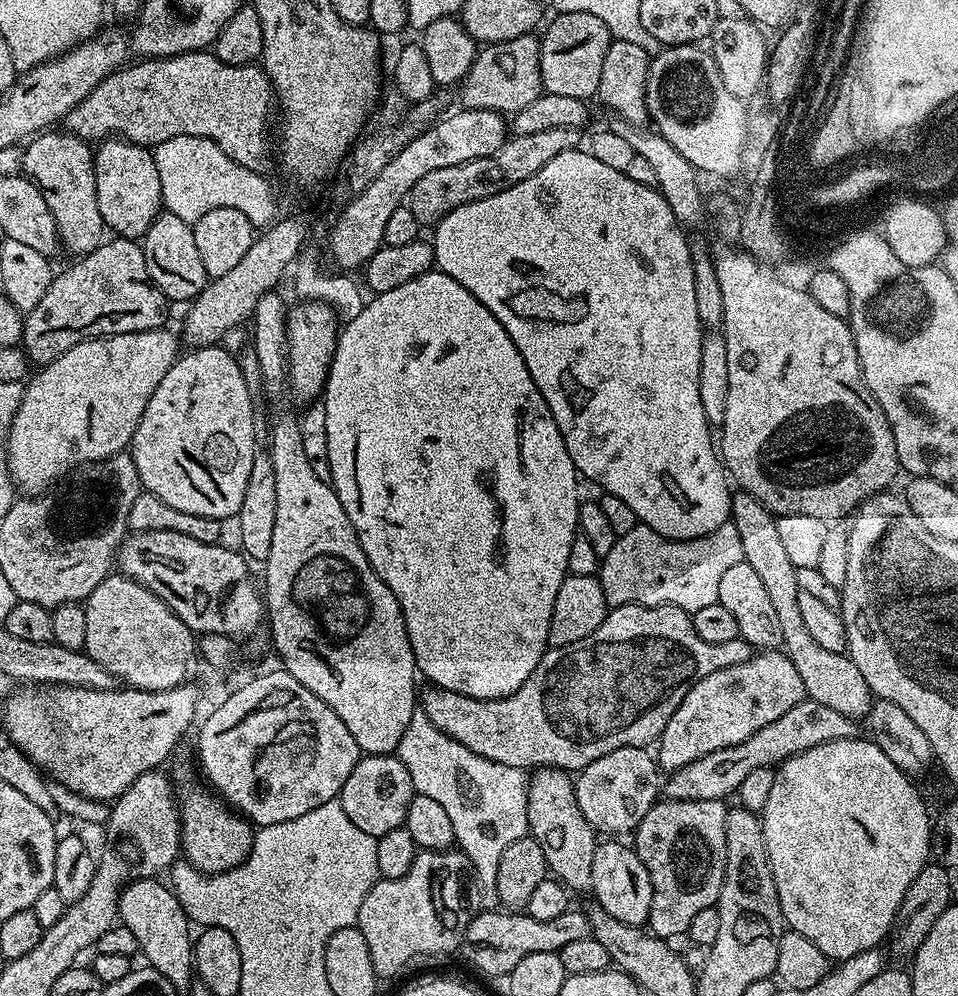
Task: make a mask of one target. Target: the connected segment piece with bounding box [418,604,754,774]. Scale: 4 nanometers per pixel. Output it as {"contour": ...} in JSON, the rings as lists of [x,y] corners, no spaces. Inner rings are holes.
{"contour":[[[623,604],[609,611],[608,617],[582,642],[574,642],[561,648],[549,647],[544,657],[534,666],[534,674],[522,682],[514,694],[497,700],[479,700],[466,694],[454,694],[454,690],[428,686],[419,693],[418,704],[450,738],[462,742],[474,754],[502,762],[502,766],[514,766],[525,770],[538,768],[562,768],[569,774],[579,774],[602,754],[610,754],[619,748],[648,748],[660,739],[670,714],[682,706],[682,698],[702,678],[711,672],[726,670],[746,662],[754,654],[751,644],[745,640],[734,642],[702,642],[694,634],[689,613],[667,604],[666,606],[642,606]]]}

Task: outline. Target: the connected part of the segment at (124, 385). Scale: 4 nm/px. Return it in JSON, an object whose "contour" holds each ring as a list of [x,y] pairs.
{"contour":[[[163,327],[83,340],[66,350],[66,354],[43,365],[37,371],[40,373],[27,381],[21,405],[9,428],[7,444],[9,474],[21,493],[47,493],[53,487],[51,484],[62,479],[71,468],[76,470],[86,464],[107,462],[131,445],[138,422],[146,410],[146,402],[150,402],[150,394],[158,390],[158,382],[166,378],[166,370],[170,370],[182,352],[177,333],[175,336],[168,331],[167,327]]]}

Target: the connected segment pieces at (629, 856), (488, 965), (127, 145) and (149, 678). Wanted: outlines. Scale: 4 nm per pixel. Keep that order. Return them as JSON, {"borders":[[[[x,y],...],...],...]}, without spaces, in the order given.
{"borders":[[[[608,838],[597,843],[594,850],[594,866],[592,867],[592,891],[595,903],[600,905],[610,918],[618,918],[618,922],[626,922],[635,928],[647,925],[652,901],[652,883],[646,866],[638,858],[635,847],[619,844],[619,839]]],[[[480,910],[468,924],[462,953],[478,971],[504,978],[510,970],[514,970],[514,966],[518,966],[518,962],[522,962],[522,958],[526,958],[526,954],[559,953],[566,942],[579,942],[590,935],[592,927],[584,910],[569,910],[546,922],[538,922],[538,918],[530,918],[516,910]]],[[[109,138],[95,149],[96,193],[98,194],[98,214],[102,214],[105,229],[112,228],[117,237],[139,241],[150,230],[154,218],[162,211],[162,178],[158,178],[156,157],[145,145],[132,144],[129,140]]],[[[109,574],[90,594],[84,604],[86,614],[86,642],[83,651],[88,653],[98,666],[110,670],[117,681],[130,688],[141,688],[147,692],[170,690],[187,684],[193,678],[192,671],[198,664],[197,637],[176,617],[173,612],[146,586],[134,582],[128,576]]]]}

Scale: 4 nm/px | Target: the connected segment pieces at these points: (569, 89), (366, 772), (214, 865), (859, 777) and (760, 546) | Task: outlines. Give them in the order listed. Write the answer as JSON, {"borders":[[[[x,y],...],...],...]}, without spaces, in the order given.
{"borders":[[[[560,12],[540,36],[540,69],[544,92],[562,94],[566,98],[591,101],[599,93],[602,62],[613,42],[612,30],[589,12]]],[[[361,755],[360,761],[350,770],[346,786],[342,786],[339,802],[351,822],[370,836],[379,837],[390,834],[390,830],[404,827],[404,819],[410,810],[414,795],[410,770],[400,761],[399,755],[386,756]]],[[[192,788],[178,800],[180,809],[180,847],[183,859],[199,872],[225,872],[243,862],[252,849],[254,828],[219,796]]],[[[860,739],[826,742],[785,760],[776,768],[774,787],[770,789],[770,798],[762,813],[766,854],[774,886],[778,890],[778,902],[784,915],[784,923],[791,931],[802,934],[802,938],[810,938],[810,942],[814,942],[814,946],[818,946],[818,950],[822,950],[822,954],[826,954],[832,962],[849,960],[862,950],[880,948],[883,940],[885,943],[893,924],[896,923],[898,910],[906,898],[906,890],[910,890],[910,882],[914,882],[914,878],[918,878],[920,871],[930,863],[932,851],[933,821],[930,816],[928,820],[928,808],[924,805],[919,790],[912,785],[915,783],[902,770],[898,770],[898,766],[894,766],[894,762],[890,762],[890,758],[886,758],[886,754],[882,754],[880,747],[872,743],[871,739]]],[[[743,490],[733,491],[730,523],[742,538],[744,563],[758,570],[758,578],[770,594],[778,622],[782,622],[782,651],[788,655],[790,662],[794,662],[794,666],[798,666],[798,675],[802,678],[807,699],[822,702],[822,706],[830,706],[830,710],[838,710],[851,720],[859,721],[867,717],[874,699],[870,686],[866,686],[866,678],[862,678],[858,666],[854,666],[848,655],[825,650],[823,646],[818,646],[818,642],[814,642],[814,638],[810,638],[810,630],[806,630],[806,622],[802,622],[802,614],[798,610],[798,594],[801,590],[795,578],[796,567],[786,554],[776,522],[777,517],[766,510],[758,498]]]]}

